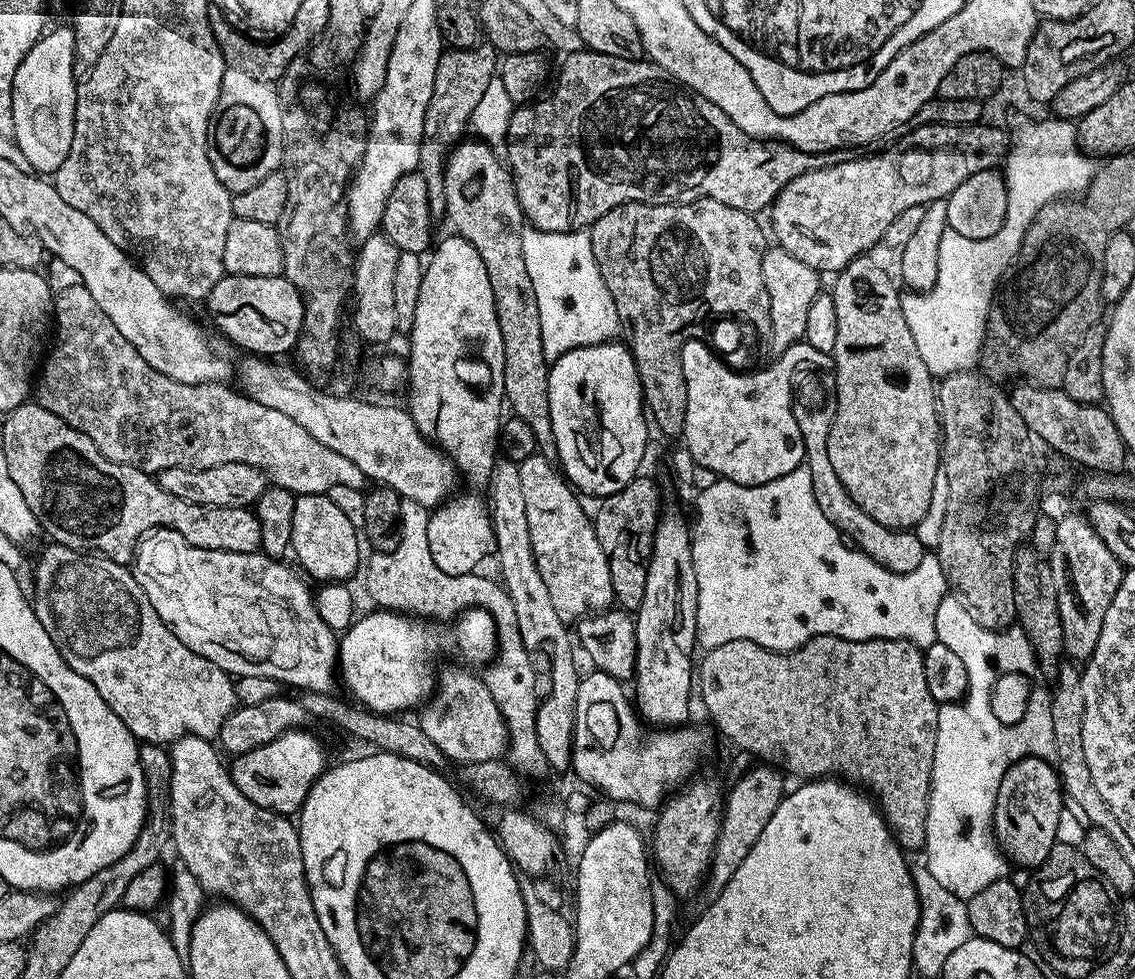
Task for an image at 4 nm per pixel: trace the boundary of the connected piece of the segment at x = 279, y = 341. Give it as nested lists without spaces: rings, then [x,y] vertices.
[[[225,274],[210,290],[206,298],[208,312],[216,323],[216,328],[232,344],[245,348],[248,354],[256,358],[280,358],[283,352],[288,352],[299,345],[300,333],[304,330],[304,299],[299,290],[289,282],[288,277],[281,274],[270,278],[254,278],[253,276],[229,276]]]

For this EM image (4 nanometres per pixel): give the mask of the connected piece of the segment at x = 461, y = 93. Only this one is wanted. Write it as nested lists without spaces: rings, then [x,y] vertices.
[[[481,42],[475,48],[448,48],[440,53],[438,70],[434,70],[434,94],[430,94],[430,106],[426,106],[426,118],[422,122],[418,169],[422,178],[426,178],[426,198],[430,198],[433,218],[443,217],[446,210],[444,164],[448,161],[448,154],[465,135],[474,106],[478,106],[482,94],[486,94],[486,86],[490,86],[497,72],[498,53],[487,42]]]

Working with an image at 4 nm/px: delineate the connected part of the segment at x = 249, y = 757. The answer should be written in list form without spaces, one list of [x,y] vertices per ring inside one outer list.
[[[283,732],[274,742],[237,755],[230,764],[232,781],[254,802],[281,814],[296,814],[306,802],[308,791],[326,770],[324,744],[312,732]]]

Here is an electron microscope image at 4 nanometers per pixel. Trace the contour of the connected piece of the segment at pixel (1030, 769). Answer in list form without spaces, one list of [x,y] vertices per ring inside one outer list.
[[[1027,756],[1008,769],[992,812],[992,831],[996,833],[1001,852],[1013,865],[1021,864],[1032,870],[1048,857],[1058,842],[1056,831],[1060,828],[1060,811],[1064,804],[1066,800],[1062,795],[1059,775],[1047,759]]]

